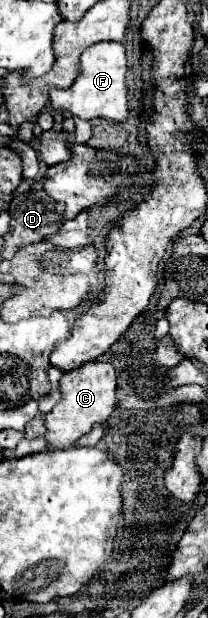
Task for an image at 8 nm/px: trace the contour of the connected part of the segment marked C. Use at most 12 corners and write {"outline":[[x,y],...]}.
{"outline":[[111,363],[61,377],[61,401],[45,415],[47,441],[73,447],[117,403]]}

